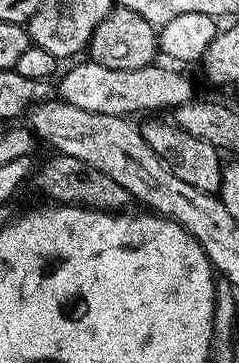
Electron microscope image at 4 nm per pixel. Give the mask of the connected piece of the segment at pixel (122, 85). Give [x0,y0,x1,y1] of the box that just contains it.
[56,59,195,117]

